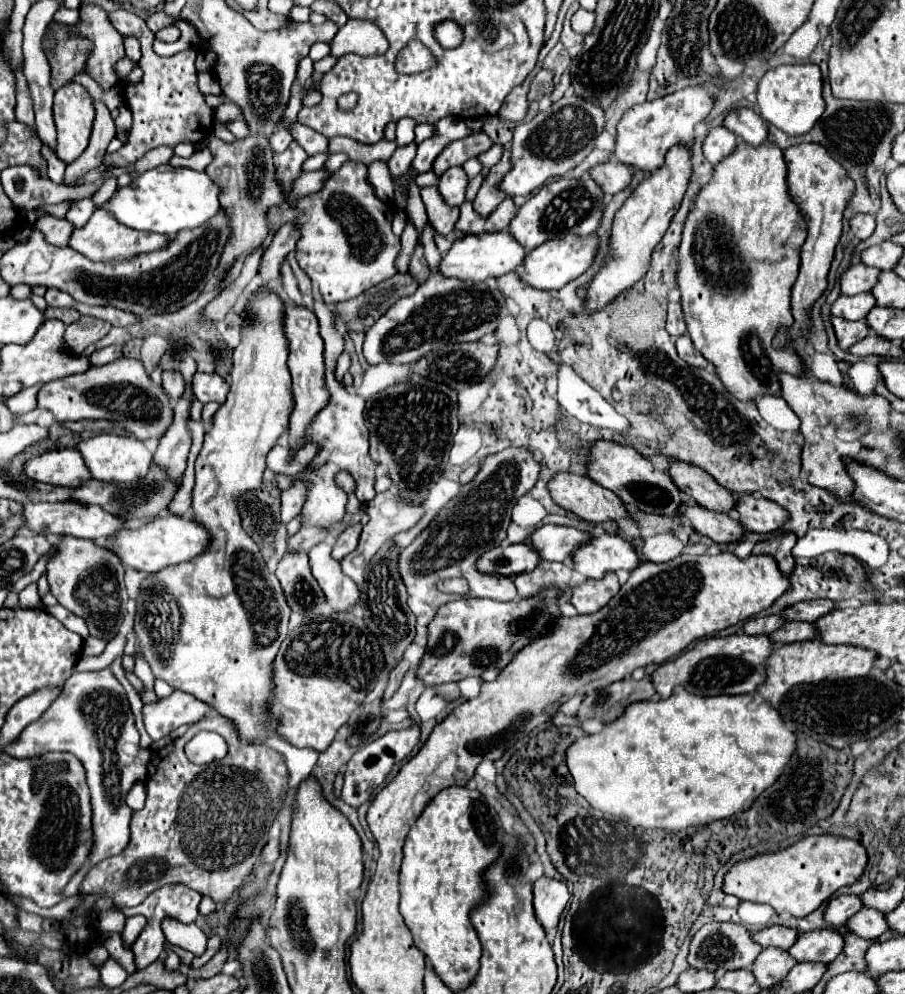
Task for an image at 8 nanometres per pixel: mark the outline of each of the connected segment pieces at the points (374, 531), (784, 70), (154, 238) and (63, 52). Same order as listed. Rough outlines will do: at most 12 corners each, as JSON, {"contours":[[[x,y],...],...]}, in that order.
{"contours":[[[377,494],[365,512],[359,546],[341,560],[357,586],[365,566],[395,534],[409,530],[421,506]],[[815,64],[769,70],[761,116],[789,136],[825,112]],[[97,208],[71,248],[93,262],[163,250],[171,238],[123,226]],[[51,26],[57,46],[47,52],[51,82],[57,90],[83,72],[83,40],[67,26]]]}

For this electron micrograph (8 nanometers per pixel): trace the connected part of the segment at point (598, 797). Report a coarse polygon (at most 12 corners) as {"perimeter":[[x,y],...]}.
{"perimeter":[[755,694],[631,704],[567,750],[641,828],[745,812],[797,750]]}

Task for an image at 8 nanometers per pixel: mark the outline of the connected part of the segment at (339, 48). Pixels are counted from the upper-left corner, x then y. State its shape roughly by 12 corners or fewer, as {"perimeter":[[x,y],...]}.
{"perimeter":[[347,20],[329,54],[377,56],[389,42],[373,22]]}

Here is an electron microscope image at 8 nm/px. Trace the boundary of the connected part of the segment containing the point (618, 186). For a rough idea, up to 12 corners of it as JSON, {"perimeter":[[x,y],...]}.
{"perimeter":[[605,162],[591,170],[605,194],[625,190],[635,168]]}

